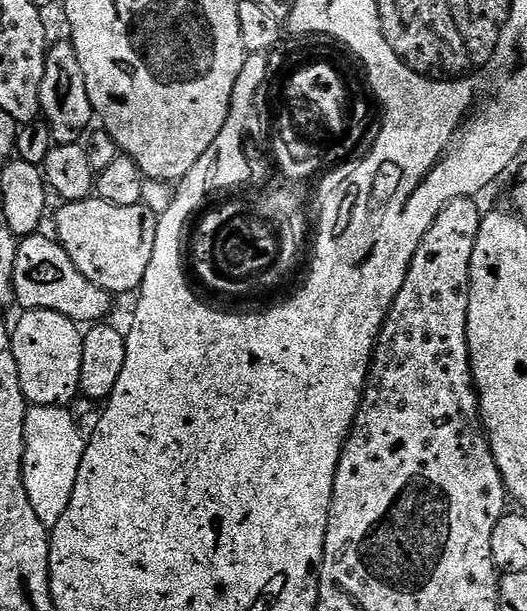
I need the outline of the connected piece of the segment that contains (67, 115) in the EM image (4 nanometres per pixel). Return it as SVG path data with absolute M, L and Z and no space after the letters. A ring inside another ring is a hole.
M69 41L49 44L44 65L44 81L40 81L40 115L50 126L50 137L55 144L79 142L95 122L94 106L84 85L84 69L76 57L74 44Z

